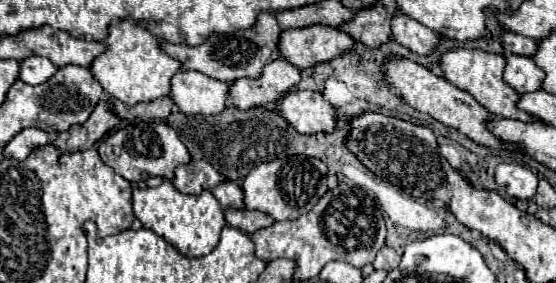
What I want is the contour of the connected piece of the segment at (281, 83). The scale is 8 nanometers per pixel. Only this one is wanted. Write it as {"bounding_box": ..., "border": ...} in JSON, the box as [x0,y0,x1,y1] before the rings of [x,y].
{"bounding_box":[229,57,301,109],"border":[[[283,57],[267,63],[259,79],[235,79],[229,85],[229,99],[239,109],[273,107],[275,101],[297,85],[301,73]]]}

